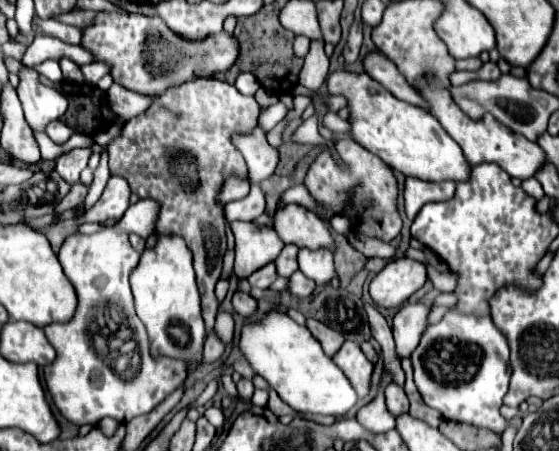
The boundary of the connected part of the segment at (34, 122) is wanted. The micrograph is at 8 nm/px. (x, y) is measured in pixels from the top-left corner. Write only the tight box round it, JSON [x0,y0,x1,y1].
[16,67,66,131]

